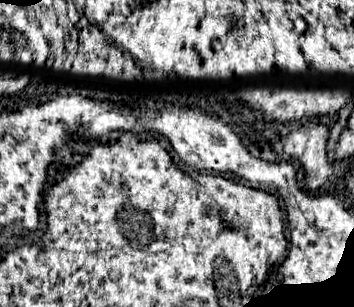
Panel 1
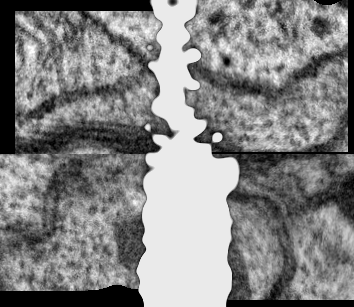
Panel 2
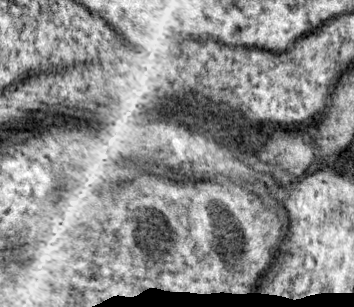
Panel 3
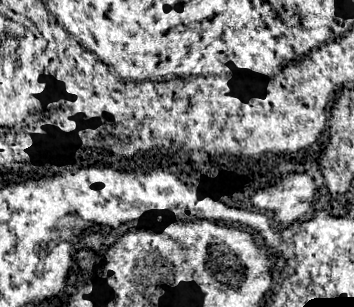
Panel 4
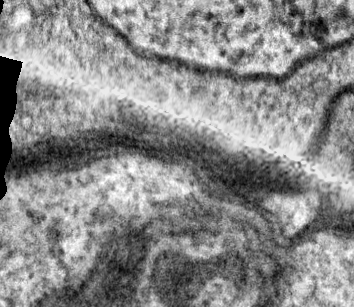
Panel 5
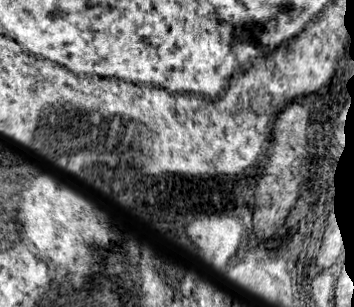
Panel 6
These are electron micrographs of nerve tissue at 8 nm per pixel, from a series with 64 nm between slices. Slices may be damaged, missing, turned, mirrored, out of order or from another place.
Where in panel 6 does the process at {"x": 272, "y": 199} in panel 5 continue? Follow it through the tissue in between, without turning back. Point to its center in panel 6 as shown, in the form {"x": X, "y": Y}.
{"x": 216, "y": 242}

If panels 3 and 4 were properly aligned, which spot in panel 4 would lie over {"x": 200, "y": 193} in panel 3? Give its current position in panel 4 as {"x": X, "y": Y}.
{"x": 195, "y": 227}

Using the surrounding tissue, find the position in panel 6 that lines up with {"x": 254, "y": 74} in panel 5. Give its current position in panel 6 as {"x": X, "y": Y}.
{"x": 186, "y": 90}

